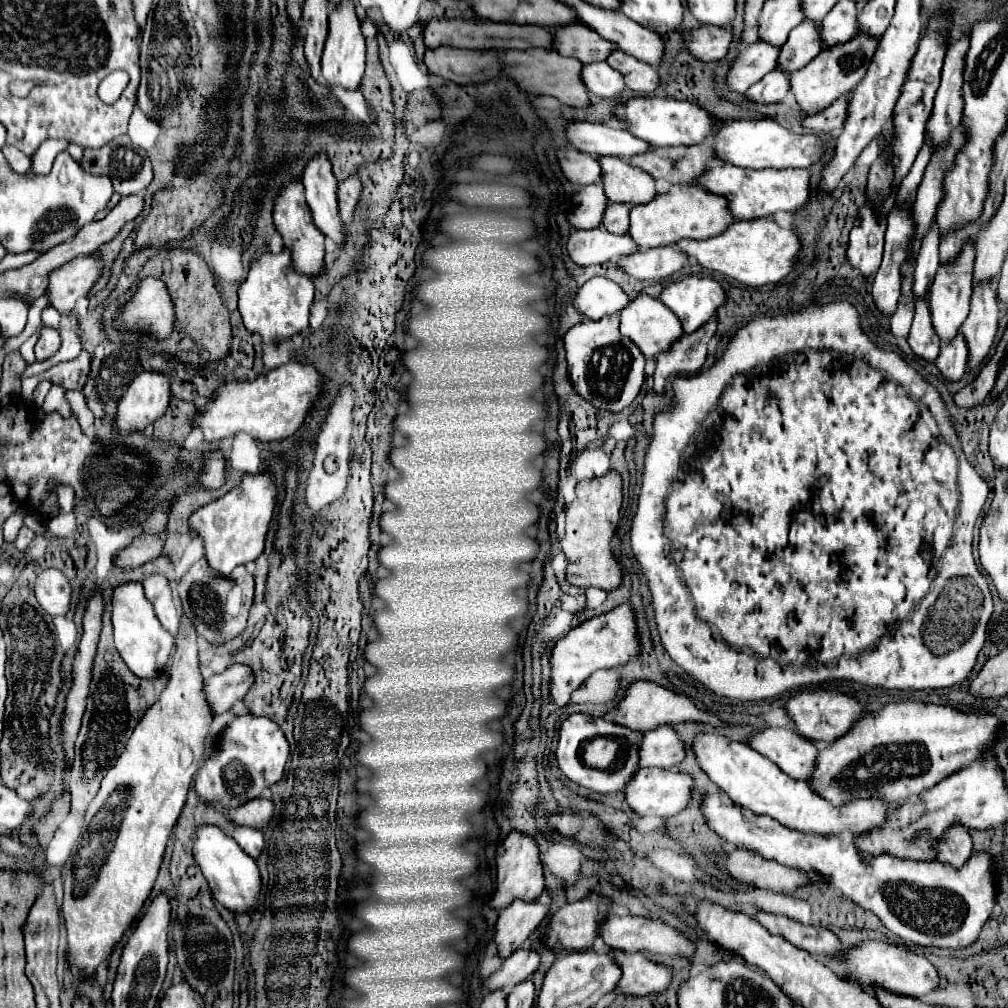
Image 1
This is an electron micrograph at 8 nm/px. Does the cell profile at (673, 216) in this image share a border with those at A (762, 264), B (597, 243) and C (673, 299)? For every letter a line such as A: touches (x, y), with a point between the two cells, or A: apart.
A: touches (705, 238)
B: touches (632, 240)
C: apart

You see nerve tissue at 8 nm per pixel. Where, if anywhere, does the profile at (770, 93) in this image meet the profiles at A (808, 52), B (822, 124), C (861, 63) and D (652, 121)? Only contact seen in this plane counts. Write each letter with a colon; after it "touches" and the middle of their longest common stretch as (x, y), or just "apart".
A: touches (782, 70)
B: apart
C: touches (788, 84)
D: apart

